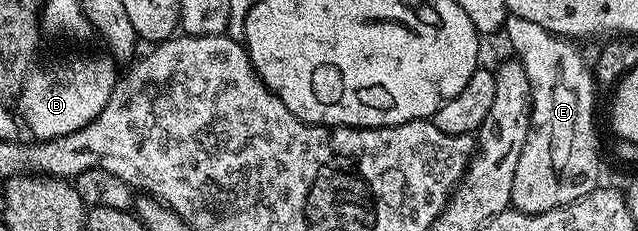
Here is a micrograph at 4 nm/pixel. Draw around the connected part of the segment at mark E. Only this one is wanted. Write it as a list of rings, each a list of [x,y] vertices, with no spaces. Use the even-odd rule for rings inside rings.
[[[509,16],[508,20],[505,21],[503,32],[508,33],[509,39],[512,40],[512,45],[516,48],[517,53],[515,53],[515,56],[523,65],[528,76],[528,82],[532,85],[532,111],[528,127],[528,138],[526,139],[526,147],[522,147],[522,155],[518,159],[518,171],[514,171],[514,191],[512,192],[511,208],[523,213],[545,213],[551,209],[556,209],[559,205],[569,205],[571,201],[582,199],[594,187],[594,181],[591,181],[588,177],[596,177],[600,173],[600,145],[596,142],[596,101],[598,101],[596,82],[590,72],[589,62],[584,62],[583,55],[572,46],[575,44],[571,40],[538,27],[538,23],[530,23],[530,19],[513,16]]]

